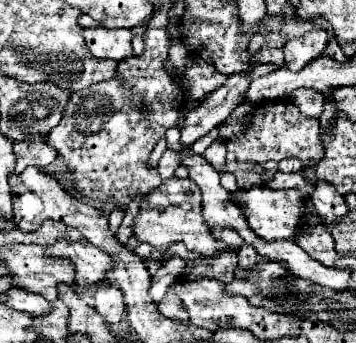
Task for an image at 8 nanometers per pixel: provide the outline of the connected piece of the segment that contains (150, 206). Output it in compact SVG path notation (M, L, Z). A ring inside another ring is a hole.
M189 178L185 180L175 180L171 184L161 184L159 186L159 196L147 196L145 202L141 202L141 214L133 222L133 234L137 236L139 242L149 242L151 246L167 246L173 242L185 242L185 246L201 256L214 256L219 252L233 251L223 241L216 240L207 226L201 208L201 191L197 184ZM179 202L179 206L175 206ZM153 210L153 218L145 218L143 212Z

